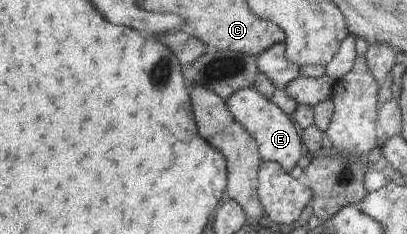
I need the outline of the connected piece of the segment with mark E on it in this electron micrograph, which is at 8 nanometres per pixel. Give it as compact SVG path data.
M254 87L236 92L228 101L232 115L256 138L264 161L280 164L287 172L292 172L300 160L309 155L303 144L303 132L288 112L278 108L274 102L267 100Z

